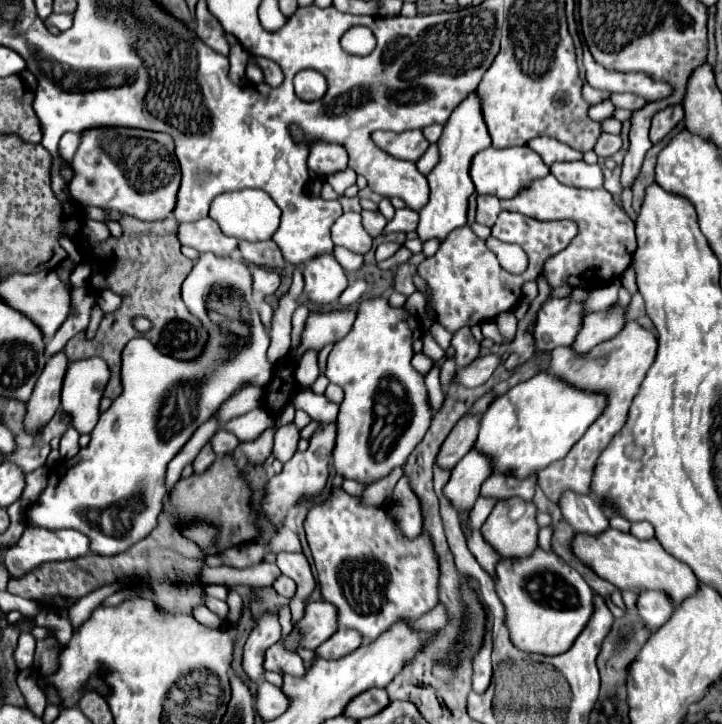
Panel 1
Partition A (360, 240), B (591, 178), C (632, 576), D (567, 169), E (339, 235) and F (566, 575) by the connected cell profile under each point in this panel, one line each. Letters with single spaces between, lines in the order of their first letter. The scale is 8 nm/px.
A E
B D
C
F

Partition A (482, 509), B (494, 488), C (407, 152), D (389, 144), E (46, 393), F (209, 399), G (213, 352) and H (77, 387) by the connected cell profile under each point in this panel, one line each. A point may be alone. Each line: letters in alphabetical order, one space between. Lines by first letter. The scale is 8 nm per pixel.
A
B
C D
E
F G
H

